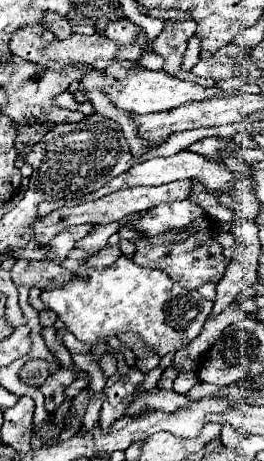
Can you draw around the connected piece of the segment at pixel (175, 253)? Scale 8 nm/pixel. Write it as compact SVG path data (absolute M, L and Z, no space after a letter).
M195 222L195 224L191 224L191 228L195 228L197 234L187 238L185 242L173 244L173 246L151 246L143 238L137 240L137 254L135 254L133 262L139 266L147 266L147 268L159 268L167 276L171 276L171 280L183 284L185 288L197 290L199 286L203 286L207 282L217 284L223 278L229 262L223 256L221 244L217 240L213 240L213 236L207 234L209 230L213 230L213 222Z

